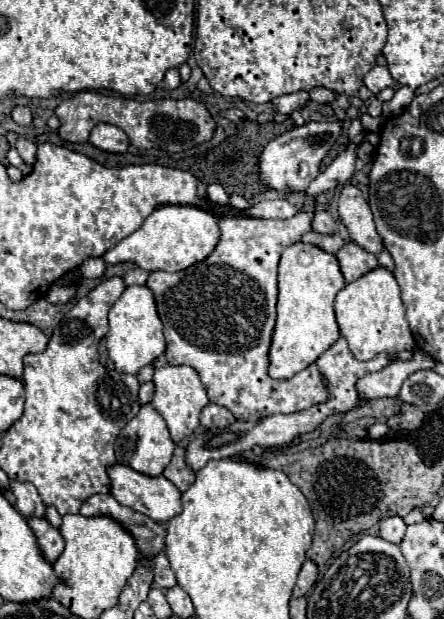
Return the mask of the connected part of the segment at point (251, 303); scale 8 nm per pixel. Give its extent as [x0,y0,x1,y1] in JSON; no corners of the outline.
[146,143,356,421]

